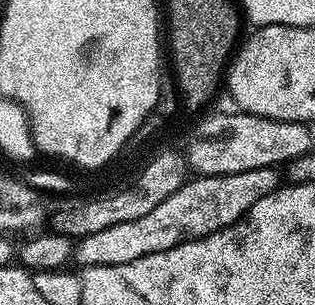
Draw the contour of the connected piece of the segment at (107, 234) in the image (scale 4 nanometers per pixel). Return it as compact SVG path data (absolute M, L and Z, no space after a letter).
M273 167L249 169L245 173L232 175L188 178L181 189L173 193L173 197L161 201L161 205L145 213L145 217L137 217L137 221L125 221L125 225L100 229L98 233L89 233L89 237L78 240L73 247L74 262L80 268L116 267L137 261L137 257L149 257L149 253L161 253L194 239L204 239L206 235L236 223L249 209L253 209L253 205L257 205L257 201L261 201L261 197L273 193L280 186L280 172Z

